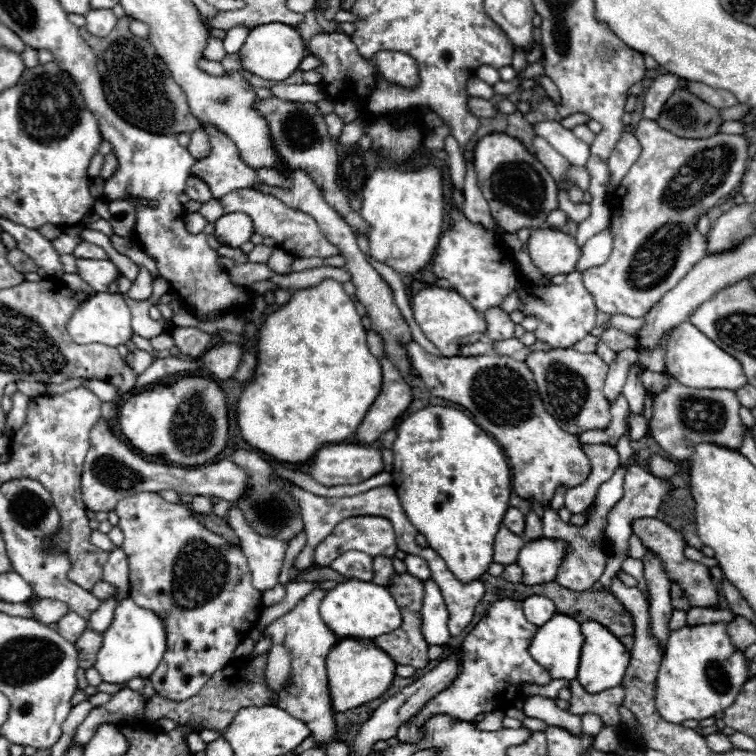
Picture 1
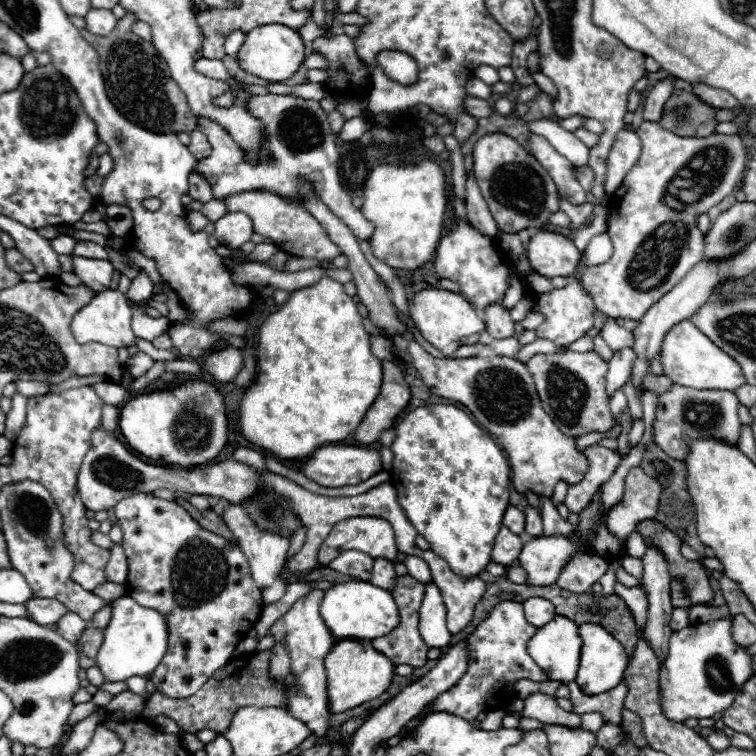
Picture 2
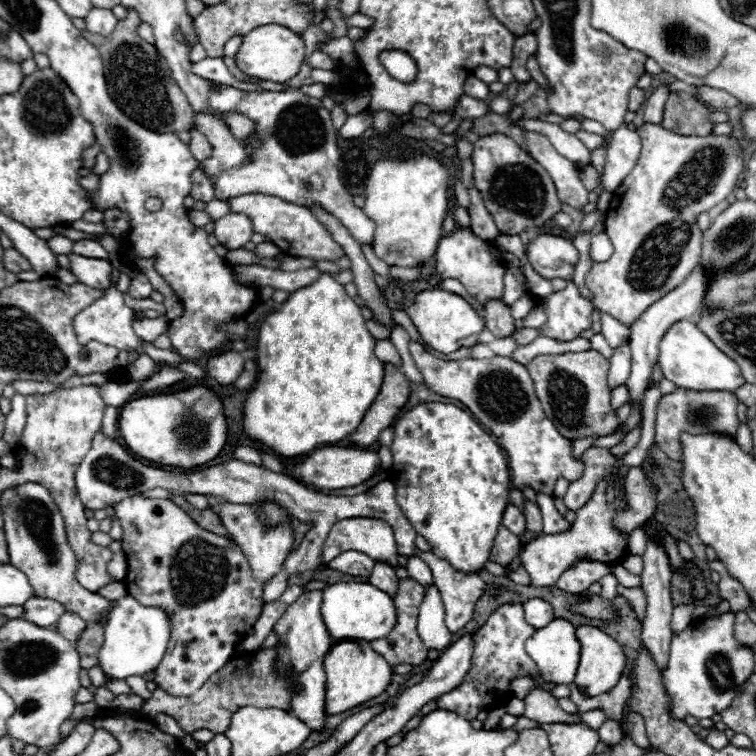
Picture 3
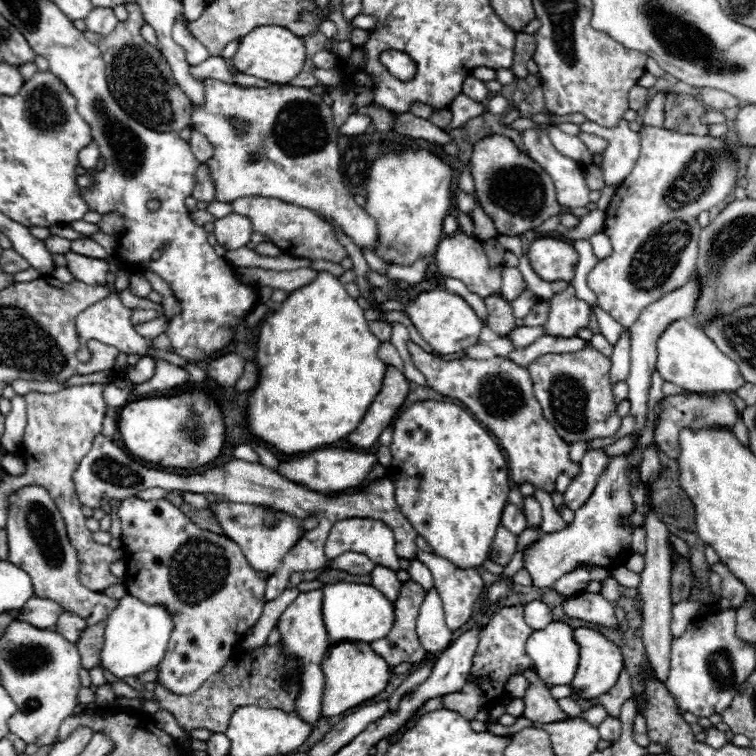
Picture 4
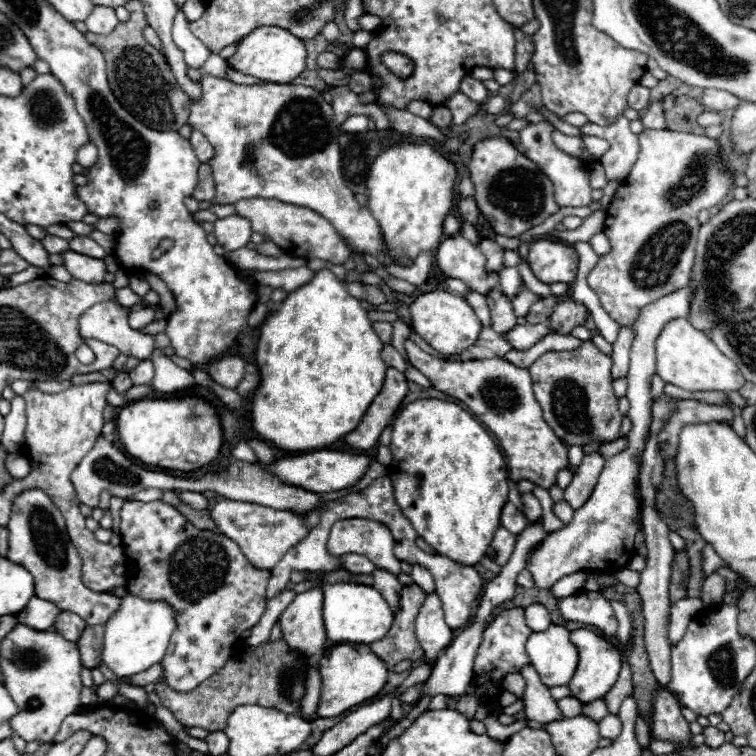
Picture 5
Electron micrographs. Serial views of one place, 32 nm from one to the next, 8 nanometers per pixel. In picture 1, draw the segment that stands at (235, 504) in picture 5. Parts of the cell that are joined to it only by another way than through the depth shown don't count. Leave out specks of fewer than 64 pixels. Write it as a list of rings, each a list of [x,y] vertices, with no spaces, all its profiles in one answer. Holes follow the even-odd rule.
[[[234,506],[226,514],[226,522],[234,530],[234,534],[238,534],[240,548],[248,558],[248,566],[250,566],[252,582],[256,590],[264,592],[272,588],[278,582],[288,542],[270,538],[270,536],[260,536],[246,522],[242,510],[236,510]]]

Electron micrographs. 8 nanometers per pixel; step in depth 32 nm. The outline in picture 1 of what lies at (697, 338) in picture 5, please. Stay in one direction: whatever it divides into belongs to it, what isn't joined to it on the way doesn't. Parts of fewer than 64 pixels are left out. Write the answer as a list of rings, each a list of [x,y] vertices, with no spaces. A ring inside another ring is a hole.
[[[682,322],[672,328],[672,334],[666,342],[666,374],[674,376],[684,386],[694,388],[722,388],[722,390],[738,390],[746,382],[746,376],[742,372],[742,364],[726,354],[722,348],[718,348],[708,336],[704,336],[694,324]]]

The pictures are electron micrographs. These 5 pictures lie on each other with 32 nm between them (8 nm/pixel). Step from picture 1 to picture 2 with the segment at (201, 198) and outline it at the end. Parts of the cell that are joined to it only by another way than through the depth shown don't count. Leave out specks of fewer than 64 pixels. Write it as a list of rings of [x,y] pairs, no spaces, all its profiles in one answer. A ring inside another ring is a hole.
[[[192,172],[190,174],[190,190],[188,190],[188,196],[192,200],[200,200],[200,202],[210,202],[214,198],[210,182],[206,182],[206,178],[202,178],[202,174],[198,174],[198,172]]]

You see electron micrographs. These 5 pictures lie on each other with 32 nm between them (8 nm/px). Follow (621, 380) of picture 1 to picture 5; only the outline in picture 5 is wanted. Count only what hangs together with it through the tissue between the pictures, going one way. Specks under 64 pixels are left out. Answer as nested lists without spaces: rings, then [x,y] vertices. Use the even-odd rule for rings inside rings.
[[[620,326],[618,338],[612,344],[612,378],[622,378],[628,374],[628,364],[630,364],[630,348],[634,342],[634,328],[632,326]]]

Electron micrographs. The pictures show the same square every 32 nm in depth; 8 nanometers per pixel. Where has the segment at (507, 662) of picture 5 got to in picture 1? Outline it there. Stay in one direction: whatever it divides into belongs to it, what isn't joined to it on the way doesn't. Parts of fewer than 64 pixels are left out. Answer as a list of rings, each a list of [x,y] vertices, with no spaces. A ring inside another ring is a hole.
[[[516,600],[496,602],[462,642],[462,662],[464,662],[462,676],[456,678],[448,690],[436,694],[412,720],[408,720],[398,730],[398,740],[418,742],[422,738],[420,728],[424,726],[426,718],[434,714],[448,714],[456,720],[474,722],[474,718],[480,712],[488,714],[512,708],[514,702],[518,700],[520,682],[548,684],[552,680],[550,674],[542,666],[538,666],[538,662],[528,654],[528,646],[536,634],[536,628],[538,626],[530,624],[524,618],[522,602]]]

